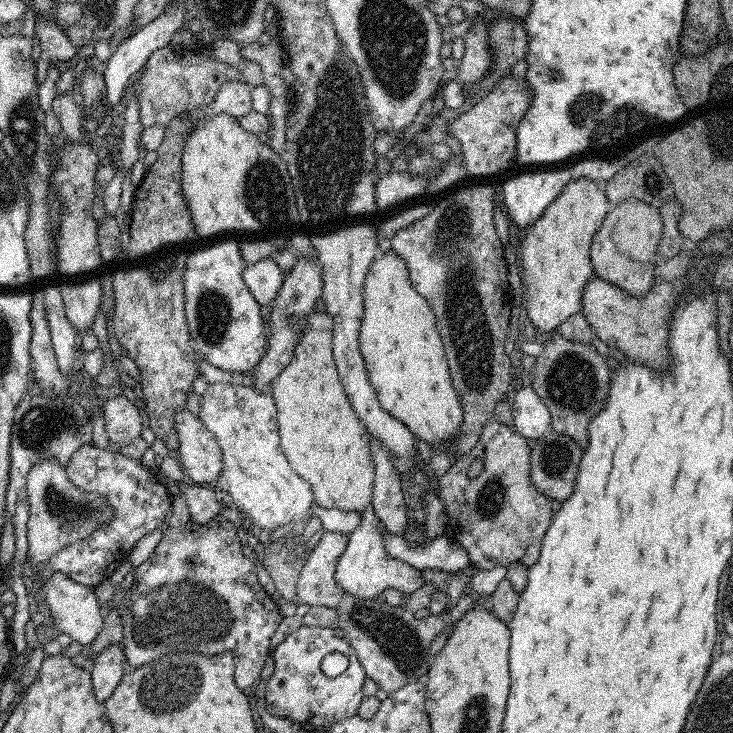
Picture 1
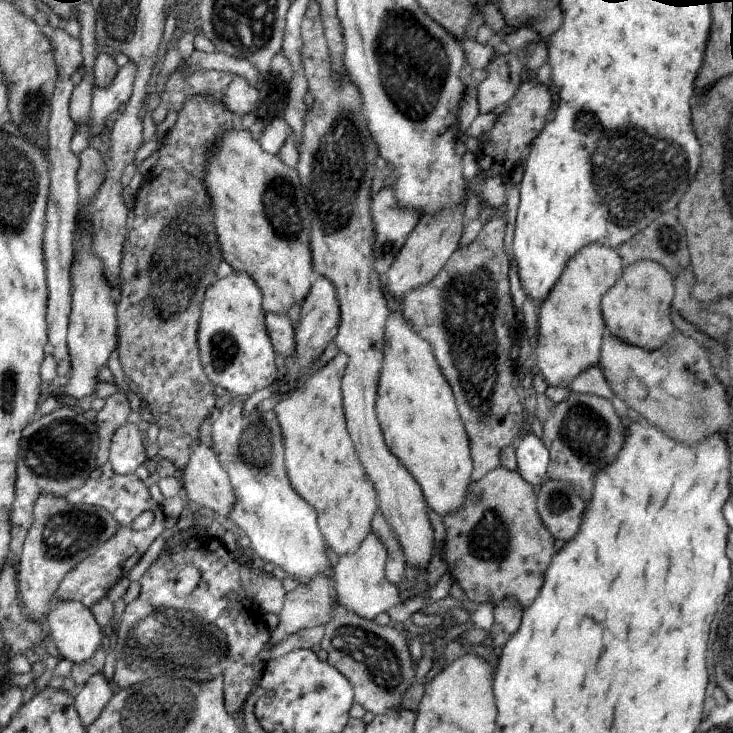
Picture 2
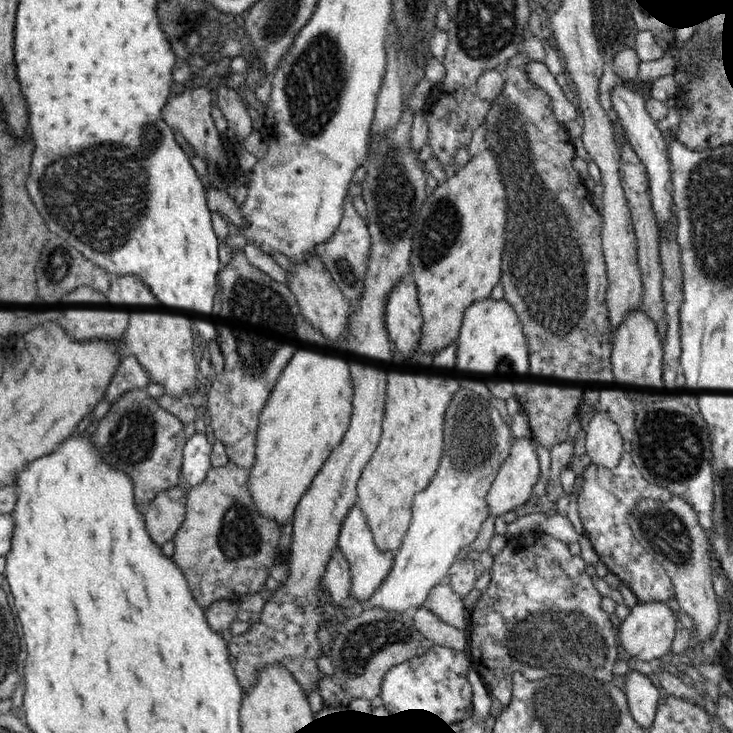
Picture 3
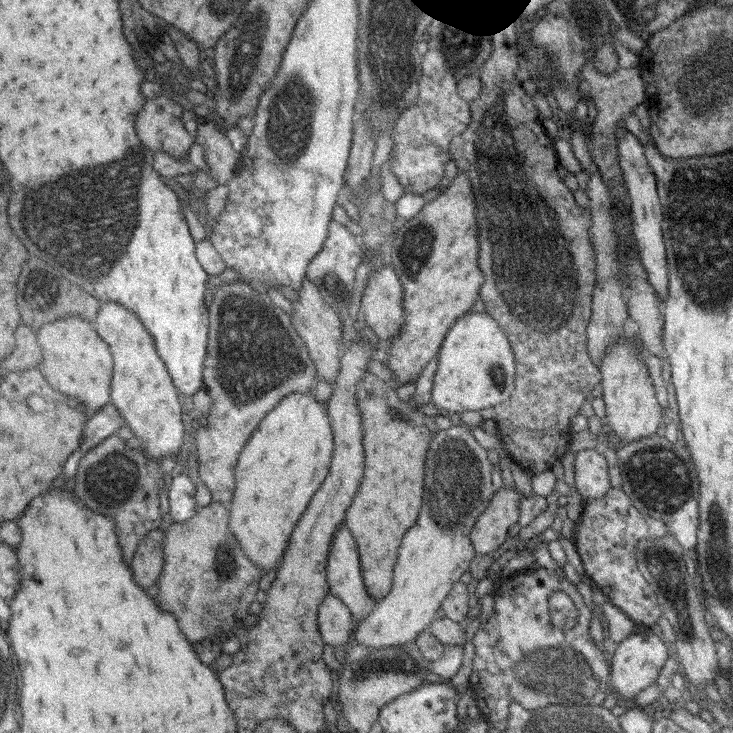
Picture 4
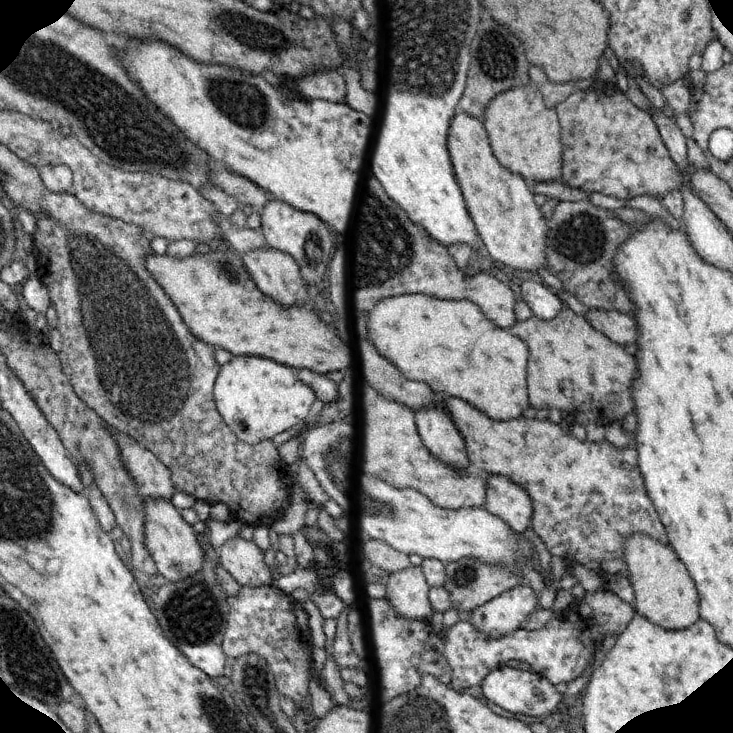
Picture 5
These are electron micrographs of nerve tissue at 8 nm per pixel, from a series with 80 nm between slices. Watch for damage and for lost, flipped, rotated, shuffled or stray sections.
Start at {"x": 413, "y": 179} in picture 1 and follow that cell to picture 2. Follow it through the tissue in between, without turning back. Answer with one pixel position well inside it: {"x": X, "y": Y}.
{"x": 393, "y": 224}

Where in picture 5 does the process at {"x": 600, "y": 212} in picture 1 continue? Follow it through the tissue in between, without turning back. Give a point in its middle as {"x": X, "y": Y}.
{"x": 512, "y": 230}

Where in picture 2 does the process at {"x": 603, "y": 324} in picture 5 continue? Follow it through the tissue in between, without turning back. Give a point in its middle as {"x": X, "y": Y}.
{"x": 560, "y": 510}

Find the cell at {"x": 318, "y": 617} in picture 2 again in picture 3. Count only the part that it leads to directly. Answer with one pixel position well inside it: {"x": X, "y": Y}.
{"x": 442, "y": 601}

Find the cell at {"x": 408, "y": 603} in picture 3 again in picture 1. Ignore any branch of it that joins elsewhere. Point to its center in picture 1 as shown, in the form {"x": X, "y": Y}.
{"x": 255, "y": 475}

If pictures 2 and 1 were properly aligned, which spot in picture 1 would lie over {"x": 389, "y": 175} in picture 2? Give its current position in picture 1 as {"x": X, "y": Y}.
{"x": 383, "y": 170}

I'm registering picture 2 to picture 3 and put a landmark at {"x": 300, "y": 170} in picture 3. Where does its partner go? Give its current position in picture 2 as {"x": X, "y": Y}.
{"x": 431, "y": 159}

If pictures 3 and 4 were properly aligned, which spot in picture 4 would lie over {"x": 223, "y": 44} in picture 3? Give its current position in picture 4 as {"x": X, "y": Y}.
{"x": 201, "y": 64}

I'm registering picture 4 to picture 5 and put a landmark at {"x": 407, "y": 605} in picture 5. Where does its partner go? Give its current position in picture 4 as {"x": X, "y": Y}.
{"x": 474, "y": 647}

